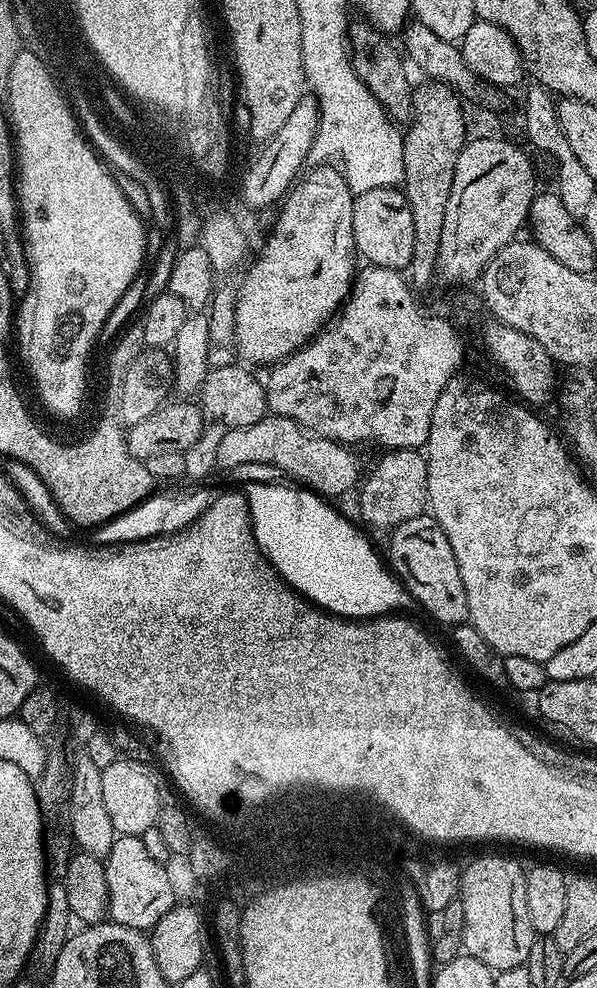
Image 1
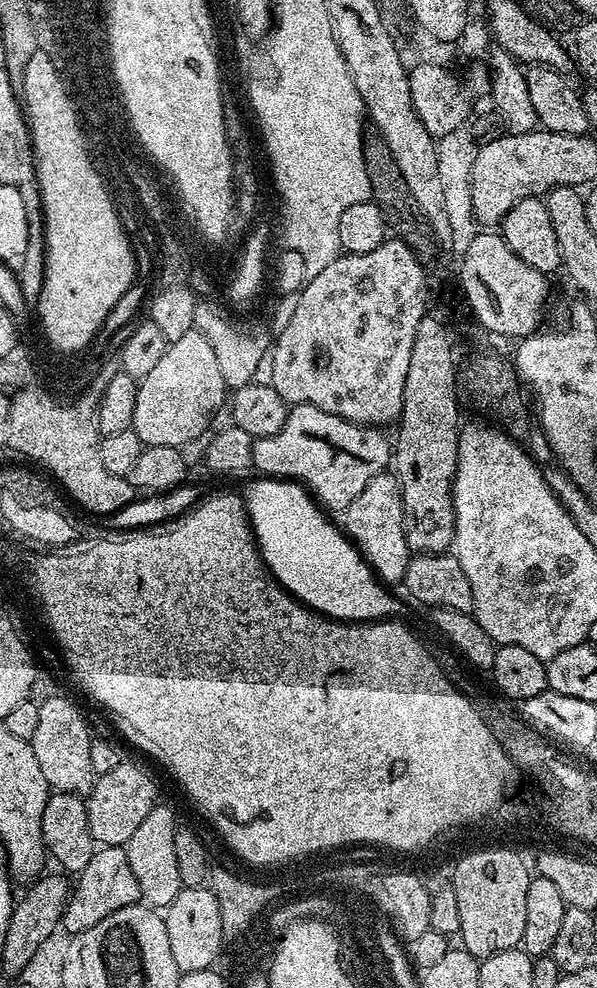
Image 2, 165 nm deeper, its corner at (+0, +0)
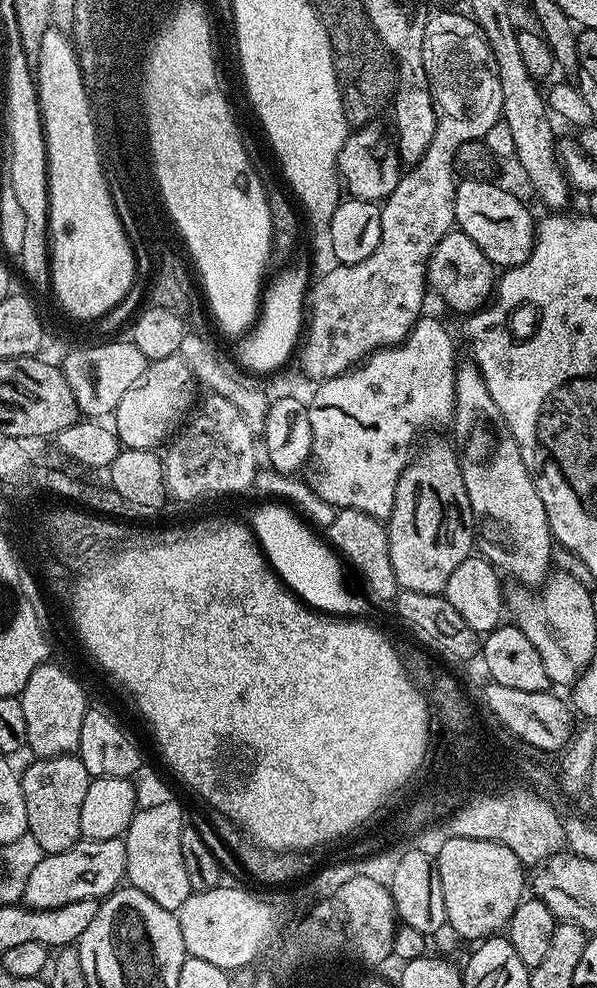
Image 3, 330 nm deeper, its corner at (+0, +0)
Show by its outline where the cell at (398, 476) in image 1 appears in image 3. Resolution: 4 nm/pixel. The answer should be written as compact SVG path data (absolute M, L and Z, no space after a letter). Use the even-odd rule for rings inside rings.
M341 508L337 511L334 522L330 522L326 530L326 540L348 564L350 562L356 567L357 574L364 579L363 591L373 605L391 605L395 601L401 586L398 578L394 578L394 566L390 562L390 542L385 521L362 510Z

